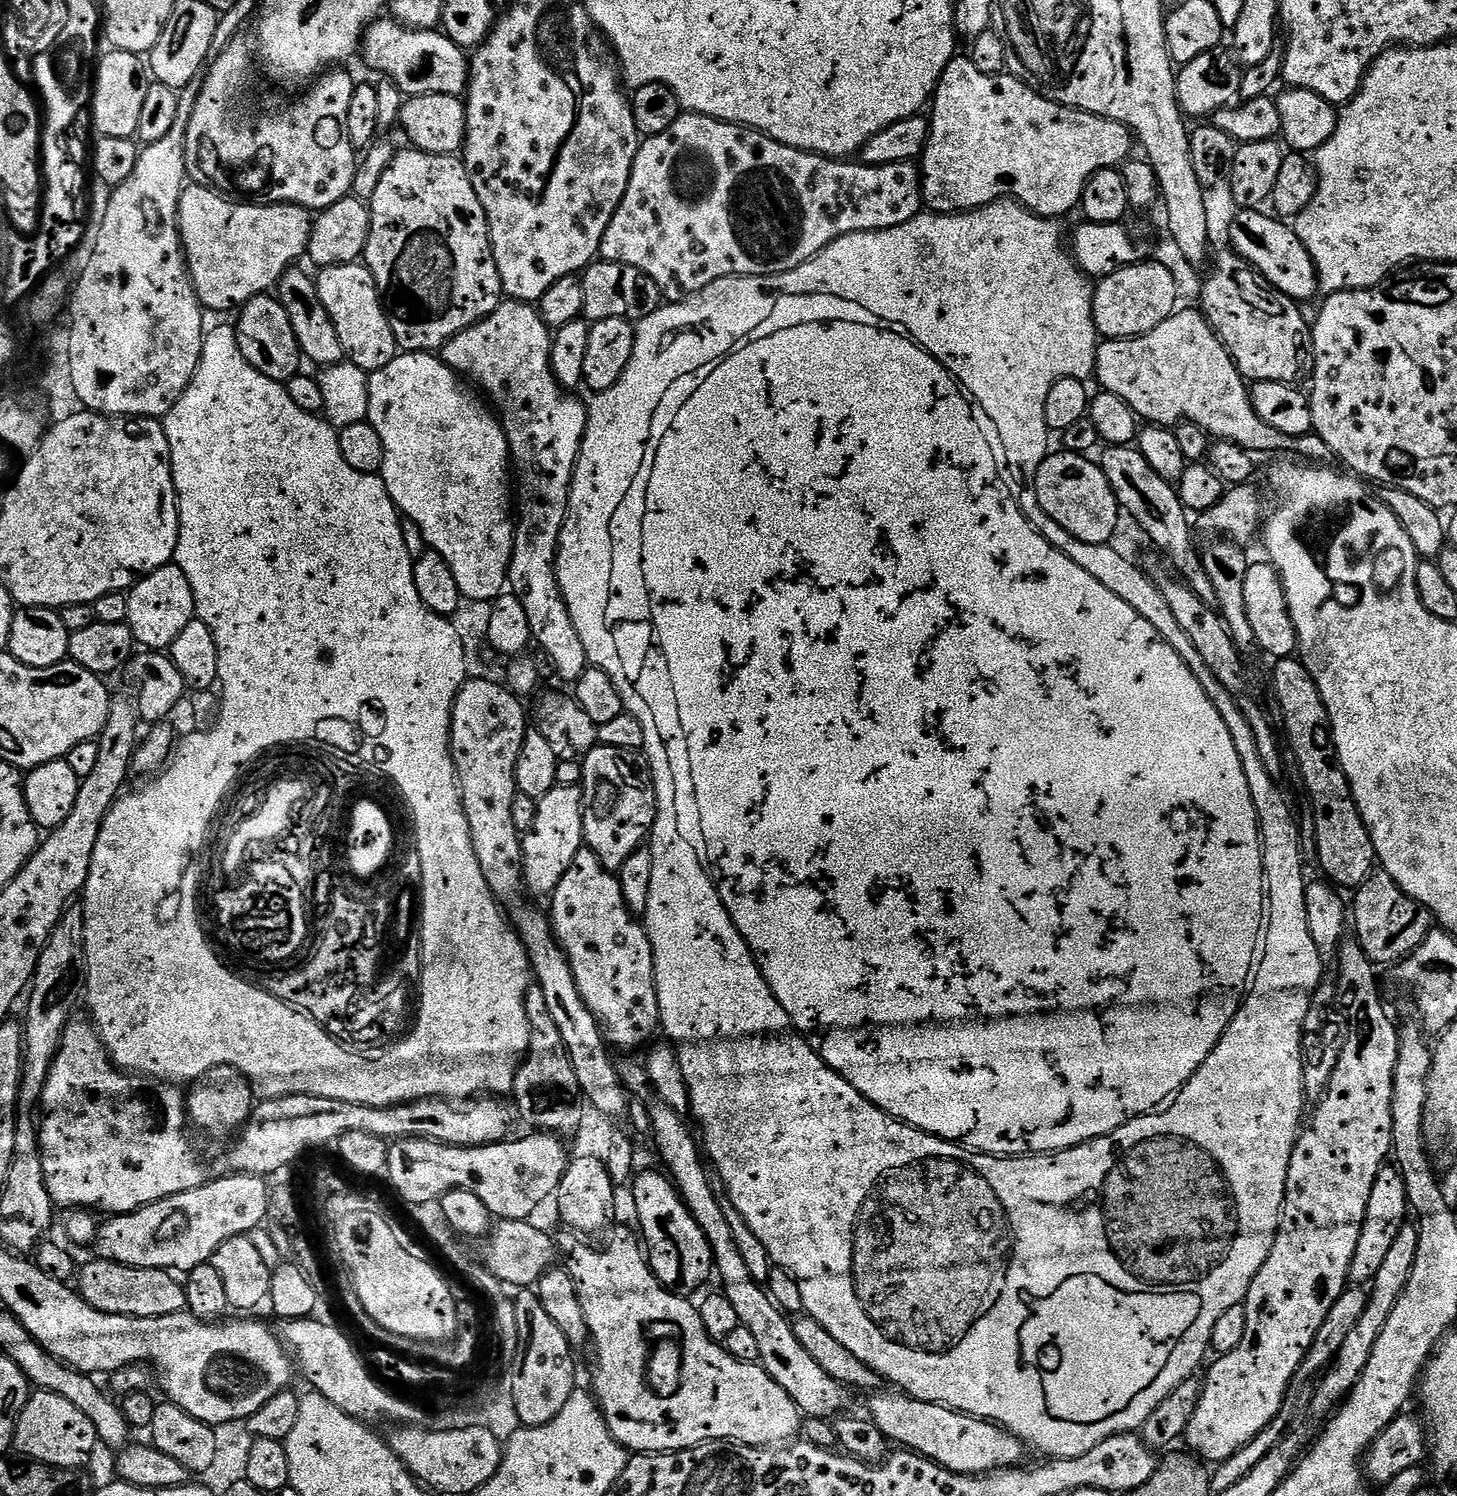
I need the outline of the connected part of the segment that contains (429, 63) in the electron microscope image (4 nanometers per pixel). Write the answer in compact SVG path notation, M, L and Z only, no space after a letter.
M381 18L364 32L362 57L376 72L397 84L405 97L422 94L450 94L463 97L468 91L470 56L443 31L405 28L396 20Z

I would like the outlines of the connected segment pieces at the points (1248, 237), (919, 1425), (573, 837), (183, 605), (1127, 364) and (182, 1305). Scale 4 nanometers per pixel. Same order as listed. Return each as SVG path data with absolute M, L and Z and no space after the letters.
M1240 210L1235 214L1232 225L1228 228L1228 236L1232 239L1231 251L1241 256L1255 272L1266 282L1270 282L1282 294L1297 302L1311 301L1317 295L1320 278L1316 267L1302 242L1298 238L1295 227L1275 215L1264 210Z
M877 1391L873 1395L877 1396L869 1402L867 1415L878 1426L885 1440L893 1445L919 1452L926 1459L935 1460L961 1476L983 1476L986 1472L1015 1468L1025 1459L1024 1441L990 1420L979 1420L976 1416L955 1412L953 1408L941 1404L914 1400L907 1394L884 1391Z
M557 784L536 805L534 826L523 833L524 882L533 897L551 897L552 892L562 882L562 874L570 870L574 854L578 854L584 843L584 790L580 786Z
M173 562L154 570L150 575L143 576L138 583L127 593L130 602L130 614L126 621L128 629L134 634L137 645L144 650L168 650L171 649L174 638L186 630L186 626L196 614L194 602L194 590L190 590L190 582L184 571Z
M1181 309L1166 322L1162 322L1146 335L1101 341L1096 350L1095 379L1101 383L1101 389L1118 395L1128 405L1139 419L1152 426L1175 426L1181 422L1197 424L1208 432L1209 437L1217 441L1228 441L1236 444L1251 454L1257 452L1297 452L1297 457L1311 462L1316 466L1328 466L1334 457L1330 446L1322 442L1315 434L1306 436L1287 436L1282 430L1274 430L1274 426L1266 426L1262 418L1253 410L1249 385L1238 371L1228 348L1220 337L1209 326L1203 313L1194 310Z
M92 1258L85 1268L83 1265L79 1269L79 1280L80 1296L90 1306L94 1306L94 1310L102 1310L106 1314L134 1318L162 1318L183 1312L188 1306L183 1283L171 1271L162 1268L135 1268L113 1260Z

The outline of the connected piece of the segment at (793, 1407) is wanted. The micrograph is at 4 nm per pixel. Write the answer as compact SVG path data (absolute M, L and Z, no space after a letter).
M561 1231L558 1236L558 1248L562 1253L562 1260L565 1260L563 1263L580 1290L582 1314L586 1314L590 1348L596 1351L596 1361L592 1364L592 1385L590 1385L590 1388L600 1406L600 1411L604 1414L604 1421L612 1437L632 1454L681 1452L683 1448L694 1448L697 1444L718 1440L749 1444L755 1448L780 1446L791 1441L797 1435L795 1432L800 1428L802 1413L800 1407L790 1398L790 1394L786 1394L786 1390L782 1390L782 1386L778 1386L778 1382L774 1382L774 1378L770 1378L770 1374L759 1364L738 1362L717 1341L708 1337L706 1326L702 1326L699 1307L695 1303L691 1304L693 1302L691 1299L678 1296L675 1292L669 1292L668 1289L661 1286L660 1279L653 1274L645 1253L642 1251L641 1241L635 1235L633 1236L628 1232L620 1232L601 1252L596 1248L591 1248L588 1245L591 1243L587 1239L581 1238L571 1231Z

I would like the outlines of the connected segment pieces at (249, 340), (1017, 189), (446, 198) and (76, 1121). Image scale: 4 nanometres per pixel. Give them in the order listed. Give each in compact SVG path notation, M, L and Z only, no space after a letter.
M265 294L250 298L239 309L235 325L236 341L250 366L266 378L287 382L301 371L302 357L298 338L294 338L294 326L290 326L290 317L275 295Z
M957 54L953 56L951 62L946 66L942 78L936 87L936 95L930 101L930 127L928 130L928 140L924 146L922 159L919 161L920 185L924 191L924 204L931 211L937 214L955 214L958 212L973 212L976 208L981 208L987 204L993 204L995 200L1007 200L1009 198L1017 204L1023 204L1034 214L1047 216L1049 218L1064 218L1067 212L1076 212L1080 203L1080 196L1084 193L1084 183L1093 174L1103 168L1120 168L1124 161L1133 155L1134 136L1129 128L1110 118L1095 116L1089 112L1080 112L1077 108L1063 108L1060 104L1055 104L1048 100L1036 89L1026 86L1011 74L1001 74L999 76L987 76L974 66L974 62L967 55Z
M411 146L405 149L395 153L371 198L370 234L362 263L374 274L397 349L401 353L435 353L443 349L447 340L483 320L501 304L500 275L494 262L486 214L482 202L478 202L478 194L474 194L474 186L470 186L470 174L463 159L456 154L439 156L421 152Z
M73 1018L66 1026L40 1099L42 1119L38 1127L42 1170L53 1205L63 1210L123 1214L137 1212L147 1204L174 1194L186 1194L186 1190L207 1184L208 1168L200 1161L188 1137L190 1121L185 1089L172 1082L129 1074L117 1068L100 1040L100 1033L87 1019L80 1019Z

